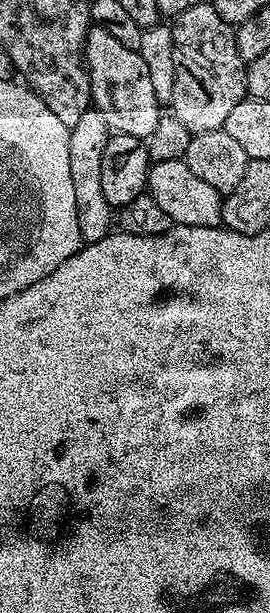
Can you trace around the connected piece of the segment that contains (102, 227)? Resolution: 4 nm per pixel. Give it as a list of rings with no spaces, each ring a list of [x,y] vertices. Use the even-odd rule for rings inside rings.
[[[94,108],[87,110],[85,116],[70,127],[69,173],[73,175],[73,192],[77,192],[77,220],[81,224],[84,243],[96,242],[113,230],[113,208],[109,200],[105,200],[105,192],[101,188],[101,155],[105,153],[105,144],[113,131],[105,116]]]

